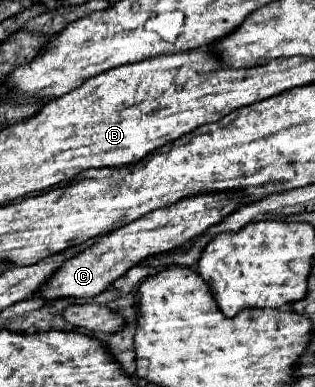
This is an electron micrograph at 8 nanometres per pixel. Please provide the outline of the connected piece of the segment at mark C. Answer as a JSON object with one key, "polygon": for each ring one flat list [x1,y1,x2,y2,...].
{"polygon":[[215,193,215,195,195,195,193,199,181,199,181,203,173,203,173,207,157,209,141,219,103,235,89,243,83,253,69,257,57,271,51,275,39,289,39,295,45,301,67,299,67,297,95,297,103,293,115,279,123,277,131,267,141,263,143,259,167,251,175,251,197,235,205,233,211,225,219,223,223,217,233,213,239,205,243,205,235,193]]}

